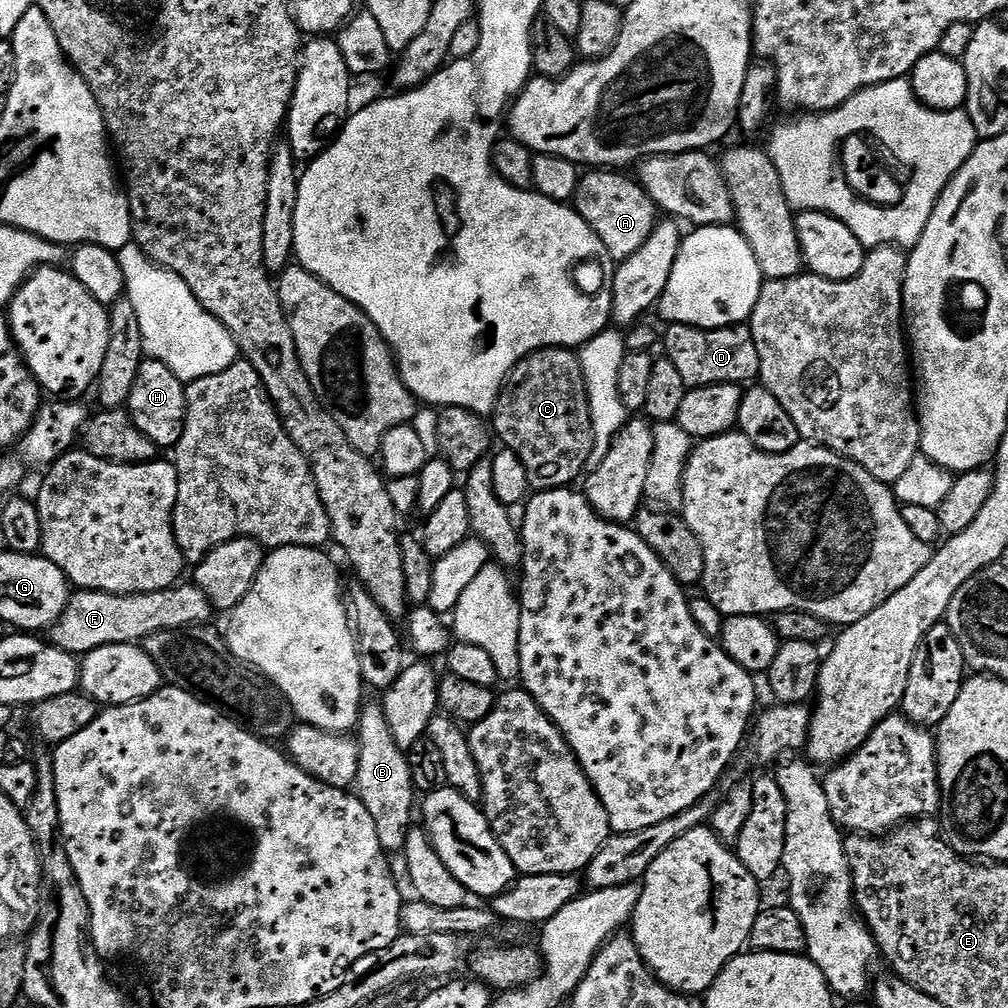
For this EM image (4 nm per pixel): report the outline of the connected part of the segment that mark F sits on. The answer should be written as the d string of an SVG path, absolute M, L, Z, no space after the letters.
M195 583L183 584L133 596L73 591L69 595L66 610L50 629L50 643L63 652L83 654L98 650L98 646L143 642L150 634L162 630L207 625L211 621L208 619L214 615L212 604Z

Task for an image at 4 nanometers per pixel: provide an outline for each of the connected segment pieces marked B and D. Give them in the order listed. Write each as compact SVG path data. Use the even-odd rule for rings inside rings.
M365 703L361 707L360 723L354 729L354 735L360 742L355 791L366 806L366 810L370 810L370 818L374 818L374 830L378 832L378 842L383 846L385 853L399 853L414 824L412 803L418 800L418 793L412 787L405 749L400 748L394 742L394 736L390 734L383 703Z
M747 323L731 324L729 328L695 328L689 324L668 324L662 332L663 355L682 374L682 382L686 382L688 388L701 388L711 384L739 384L747 385L755 381L760 375L760 359L758 358L758 346L754 346L754 334Z

